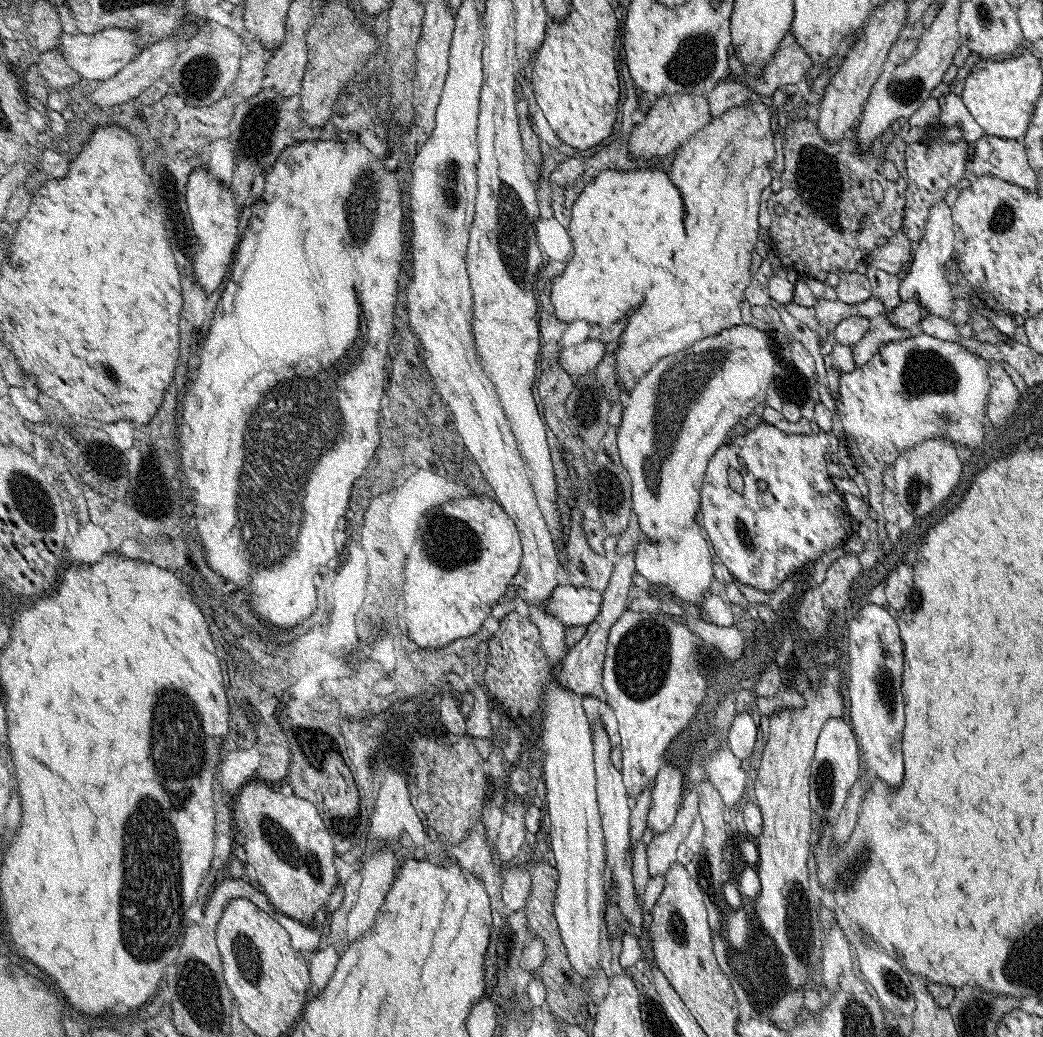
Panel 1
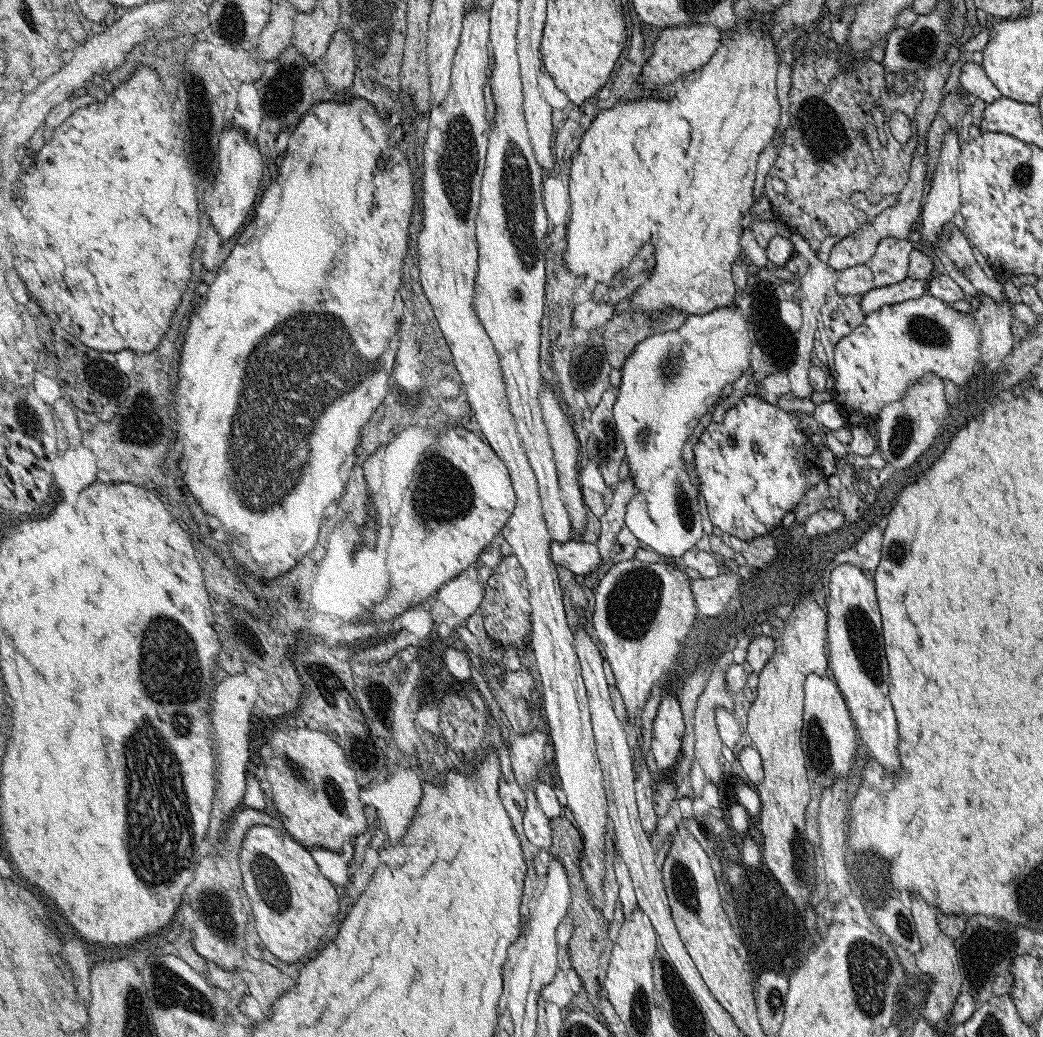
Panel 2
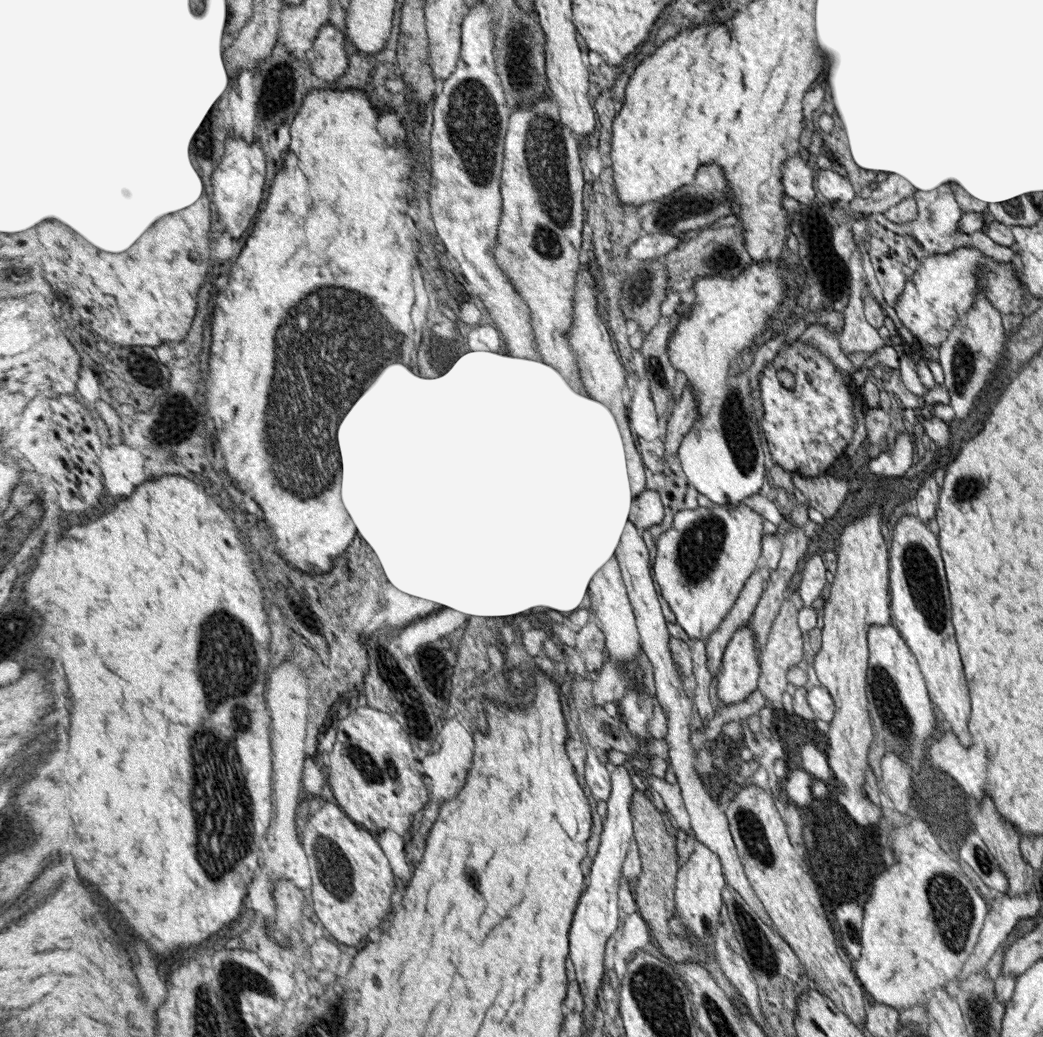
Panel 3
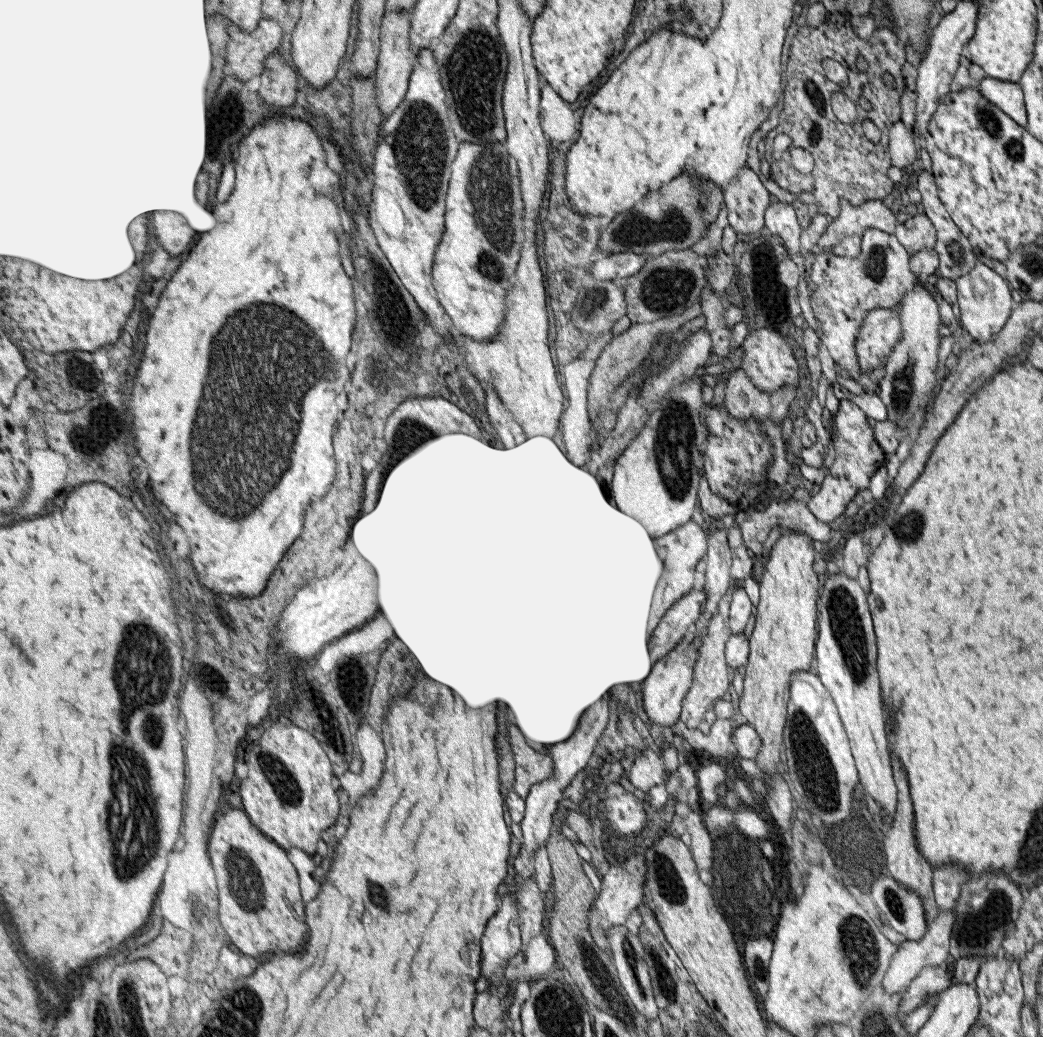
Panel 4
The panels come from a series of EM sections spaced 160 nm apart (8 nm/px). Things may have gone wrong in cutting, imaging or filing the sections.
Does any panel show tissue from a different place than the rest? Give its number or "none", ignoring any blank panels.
none

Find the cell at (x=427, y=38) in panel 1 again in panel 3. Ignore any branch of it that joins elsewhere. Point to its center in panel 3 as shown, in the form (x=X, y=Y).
(x=446, y=6)

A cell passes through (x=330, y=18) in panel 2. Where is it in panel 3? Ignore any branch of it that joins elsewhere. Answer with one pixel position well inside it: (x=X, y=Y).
(x=300, y=24)

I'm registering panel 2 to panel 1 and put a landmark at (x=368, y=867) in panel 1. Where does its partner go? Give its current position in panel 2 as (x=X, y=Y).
(x=400, y=806)

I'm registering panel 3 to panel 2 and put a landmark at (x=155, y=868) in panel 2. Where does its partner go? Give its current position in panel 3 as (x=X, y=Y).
(x=230, y=863)

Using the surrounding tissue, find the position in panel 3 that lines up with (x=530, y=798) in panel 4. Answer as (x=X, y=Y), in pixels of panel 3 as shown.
(x=607, y=765)

